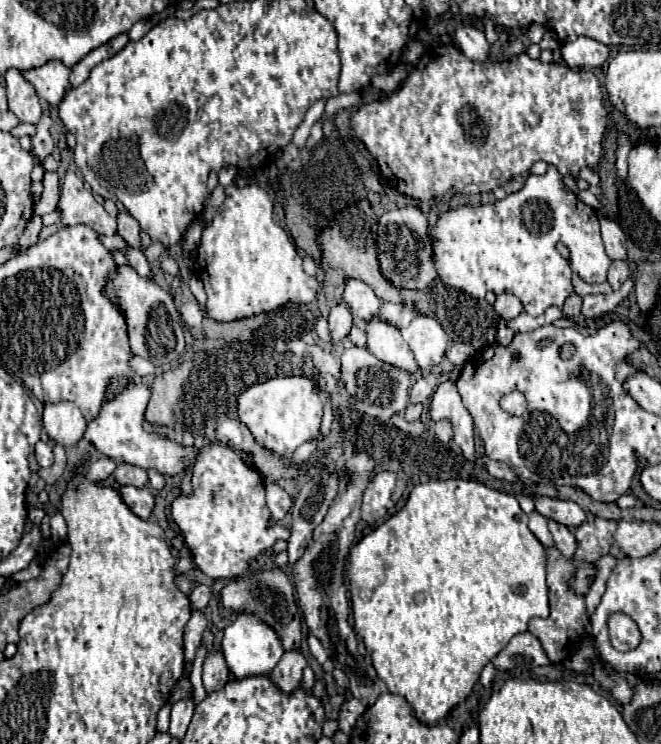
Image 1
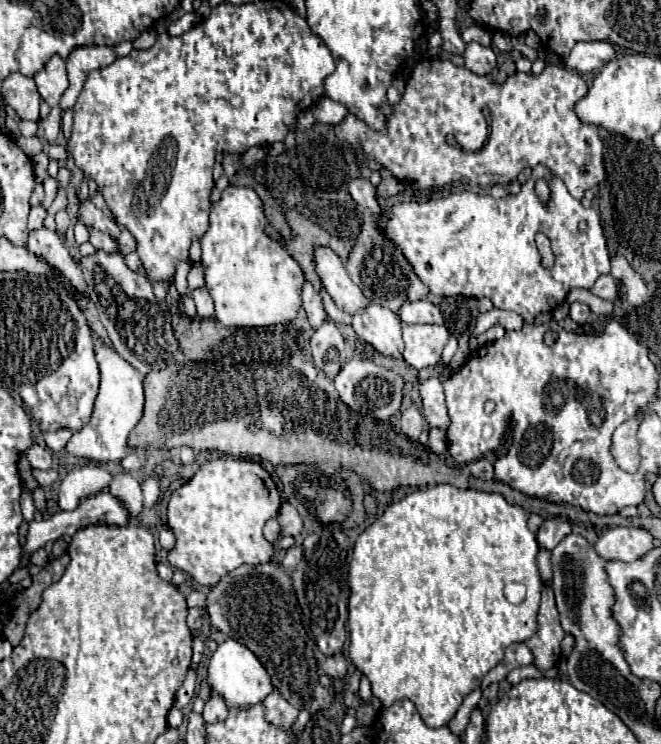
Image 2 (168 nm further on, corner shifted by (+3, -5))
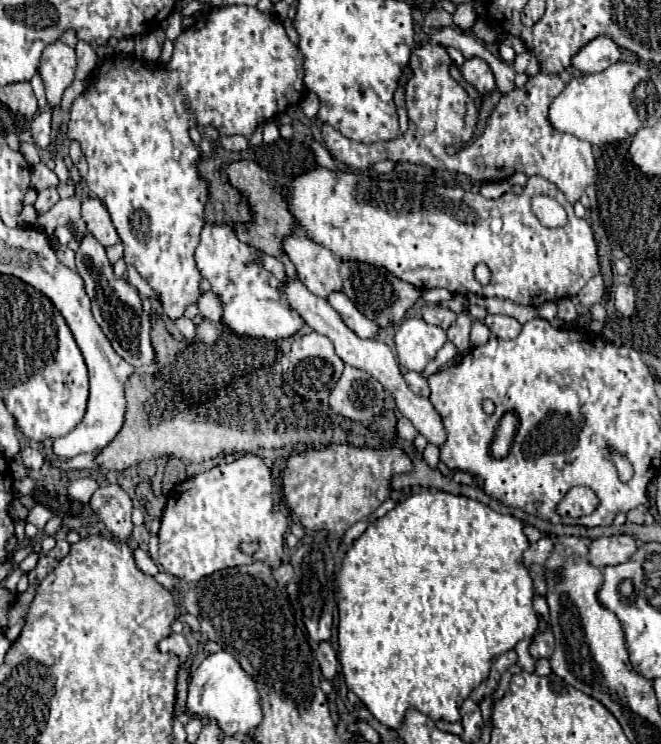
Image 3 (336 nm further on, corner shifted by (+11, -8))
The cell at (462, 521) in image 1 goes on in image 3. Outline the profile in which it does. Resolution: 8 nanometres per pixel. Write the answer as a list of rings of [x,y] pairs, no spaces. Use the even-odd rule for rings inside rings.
[[[430,489],[406,498],[394,510],[390,510],[386,516],[370,522],[366,532],[358,540],[354,540],[336,578],[339,616],[338,660],[342,664],[342,674],[344,674],[348,690],[352,690],[364,702],[364,706],[370,710],[370,714],[378,722],[382,722],[390,728],[400,728],[408,708],[414,708],[414,710],[430,716],[432,720],[460,722],[462,702],[470,696],[470,692],[482,680],[488,678],[490,666],[496,662],[496,658],[500,654],[512,650],[520,640],[530,640],[536,634],[538,616],[532,608],[532,600],[534,600],[532,578],[528,576],[528,570],[522,564],[522,554],[528,548],[528,538],[524,536],[522,528],[524,528],[524,524],[518,518],[514,518],[510,514],[500,514],[500,512],[492,510],[490,506],[480,504],[478,500]]]

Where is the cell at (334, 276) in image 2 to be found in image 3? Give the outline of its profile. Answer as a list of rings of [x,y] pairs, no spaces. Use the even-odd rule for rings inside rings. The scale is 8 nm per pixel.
[[[292,232],[282,240],[282,250],[296,266],[300,282],[316,296],[328,298],[330,292],[342,290],[338,260],[332,252],[302,232]]]

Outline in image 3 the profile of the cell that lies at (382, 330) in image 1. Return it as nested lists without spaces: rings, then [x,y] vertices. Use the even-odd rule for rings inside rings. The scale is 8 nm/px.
[[[332,292],[326,300],[342,316],[344,324],[360,338],[372,338],[378,334],[380,328],[376,328],[376,324],[372,324],[366,316],[362,316],[358,308],[348,300],[348,296],[344,296],[344,292]]]

